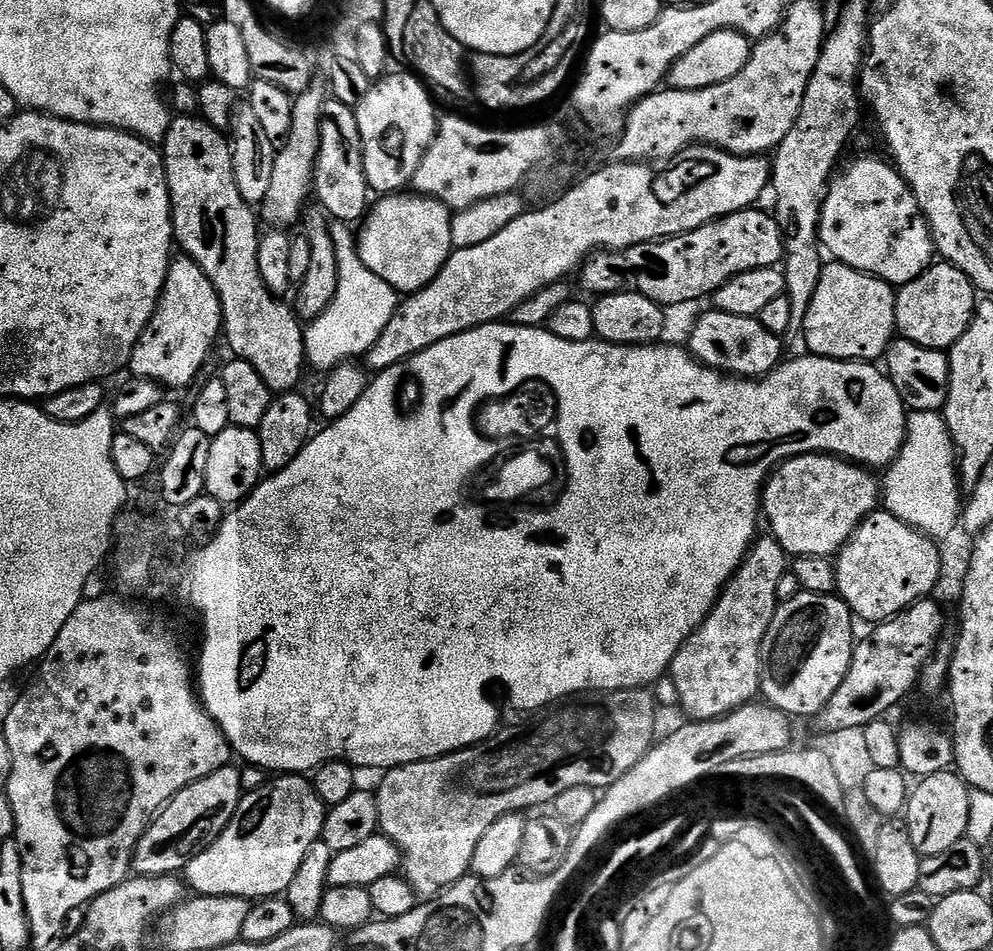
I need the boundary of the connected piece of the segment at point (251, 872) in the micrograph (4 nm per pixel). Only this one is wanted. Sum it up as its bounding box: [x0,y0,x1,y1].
[182,774,326,902]

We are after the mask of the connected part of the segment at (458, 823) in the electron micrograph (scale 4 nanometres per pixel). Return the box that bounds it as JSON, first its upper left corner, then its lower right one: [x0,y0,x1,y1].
[376,688,658,898]

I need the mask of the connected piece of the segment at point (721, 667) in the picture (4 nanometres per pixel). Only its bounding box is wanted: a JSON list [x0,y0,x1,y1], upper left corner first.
[670,534,789,721]

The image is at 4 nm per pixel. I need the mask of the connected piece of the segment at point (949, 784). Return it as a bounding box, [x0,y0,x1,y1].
[906,770,970,858]

